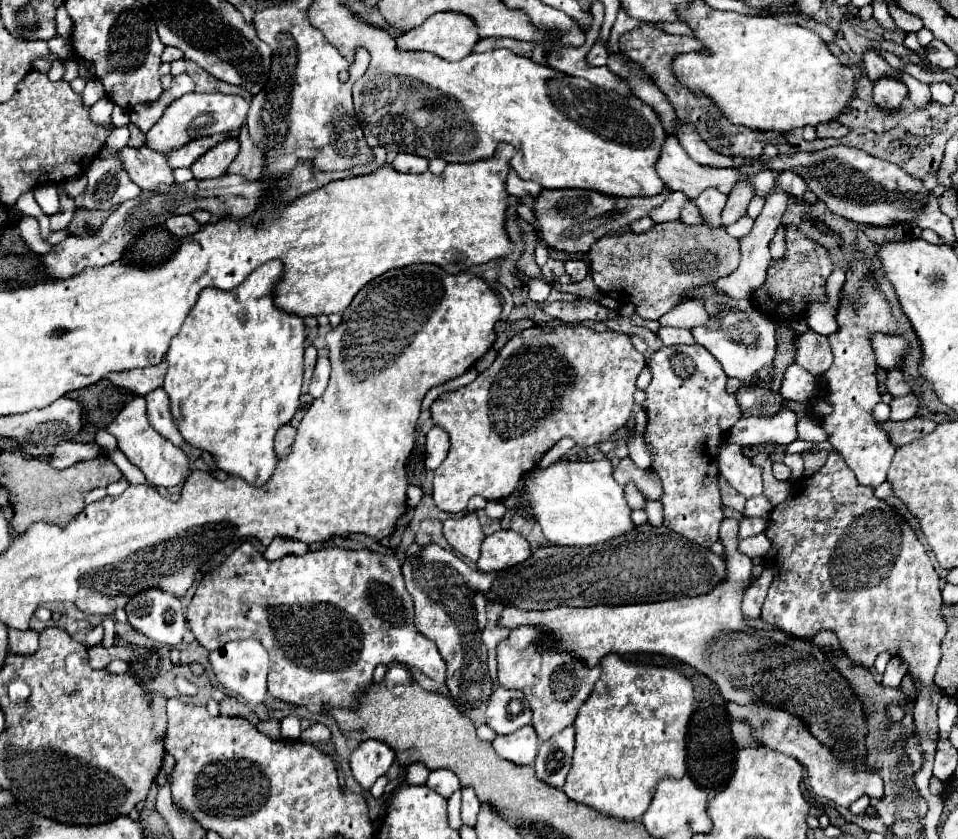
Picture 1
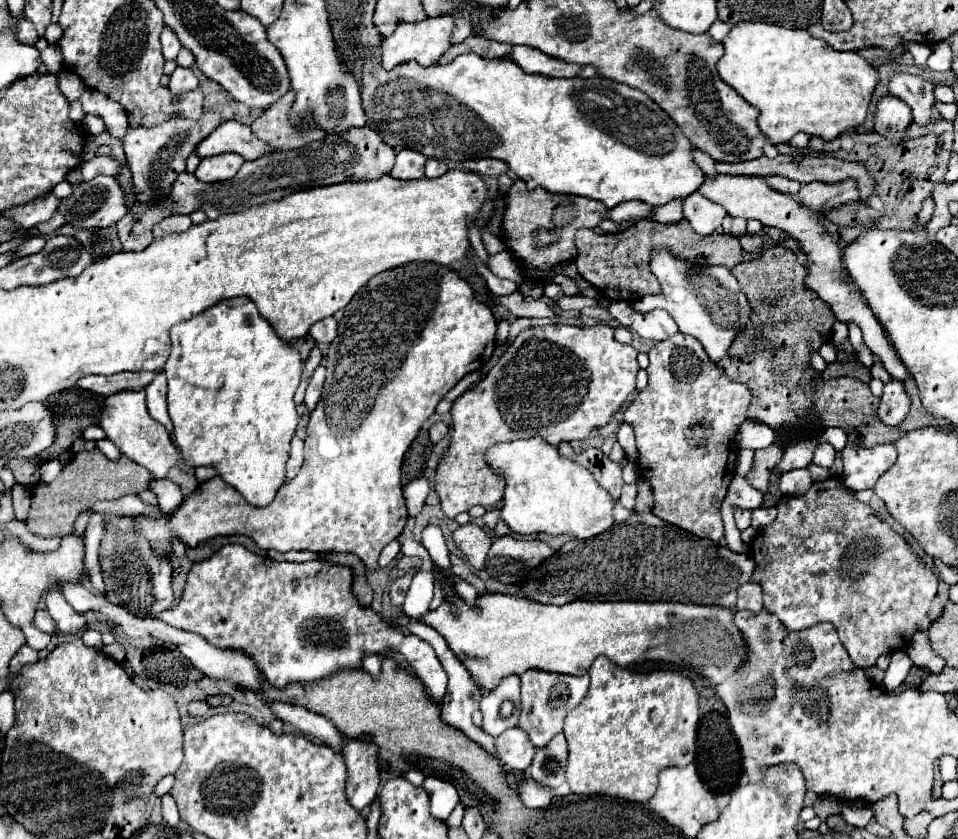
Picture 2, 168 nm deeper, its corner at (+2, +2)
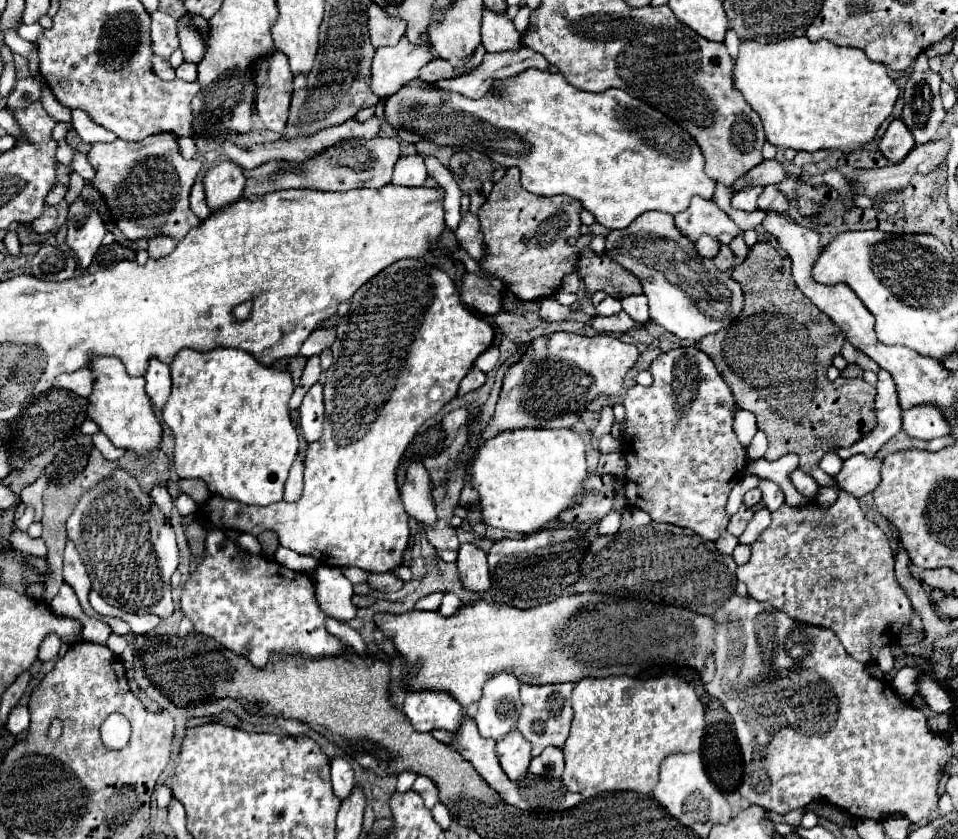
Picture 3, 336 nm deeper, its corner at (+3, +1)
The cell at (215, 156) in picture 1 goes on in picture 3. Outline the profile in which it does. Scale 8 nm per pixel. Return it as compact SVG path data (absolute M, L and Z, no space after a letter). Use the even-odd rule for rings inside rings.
M219 162L211 166L203 178L209 210L217 212L241 200L245 180L247 178L243 176L243 170L235 162Z

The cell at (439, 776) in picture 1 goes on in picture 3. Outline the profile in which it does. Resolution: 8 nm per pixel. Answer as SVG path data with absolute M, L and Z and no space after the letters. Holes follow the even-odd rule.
M417 776L415 784L413 784L413 790L423 798L425 808L433 808L433 806L439 802L437 786L435 786L429 778L425 778L425 776Z

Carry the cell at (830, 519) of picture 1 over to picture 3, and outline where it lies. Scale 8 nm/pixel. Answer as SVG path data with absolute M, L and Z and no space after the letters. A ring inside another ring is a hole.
M839 492L839 498L837 502L831 506L831 508L821 508L817 506L815 502L811 502L807 508L791 508L787 504L783 504L779 510L773 512L773 522L771 526L759 534L759 538L751 544L751 560L743 566L737 568L737 578L741 582L747 584L747 590L749 590L749 596L755 598L755 600L761 600L761 602L769 602L773 604L777 610L789 614L791 618L795 620L801 620L801 622L807 622L807 624L813 624L813 626L821 626L821 628L829 628L837 634L837 638L841 640L843 648L855 658L855 660L861 660L861 662L873 662L879 654L879 650L883 646L889 646L893 642L897 642L899 638L899 632L903 626L909 626L909 620L913 616L913 608L911 608L911 602L907 598L907 594L901 590L901 586L897 584L895 580L895 572L893 572L893 550L889 546L889 540L885 536L885 532L881 528L877 528L871 520L865 518L865 514L861 512L859 508L859 500L853 498L851 494L847 492Z

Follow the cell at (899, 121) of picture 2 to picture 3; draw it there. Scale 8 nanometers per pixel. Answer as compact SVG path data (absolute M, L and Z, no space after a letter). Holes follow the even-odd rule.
M893 120L891 126L887 128L885 136L879 142L879 150L881 154L889 160L889 162L901 162L909 150L913 150L915 142L913 136L909 132L909 128L903 124L903 120Z

